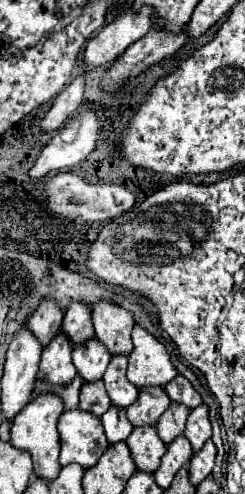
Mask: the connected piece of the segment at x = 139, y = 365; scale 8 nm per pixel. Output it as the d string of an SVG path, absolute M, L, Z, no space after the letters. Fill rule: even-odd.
M140 325L132 331L134 351L130 355L128 365L128 381L142 387L164 387L172 377L176 377L176 369L170 361L170 355L162 343L158 343L146 329Z

